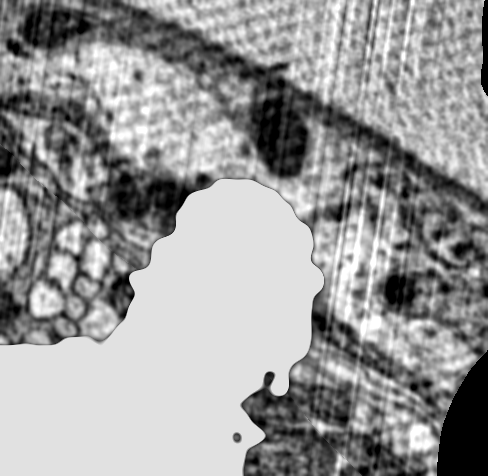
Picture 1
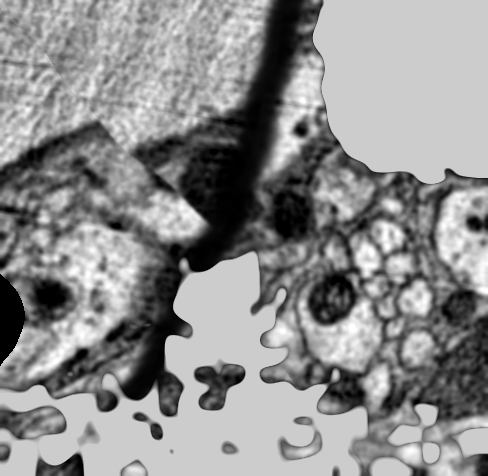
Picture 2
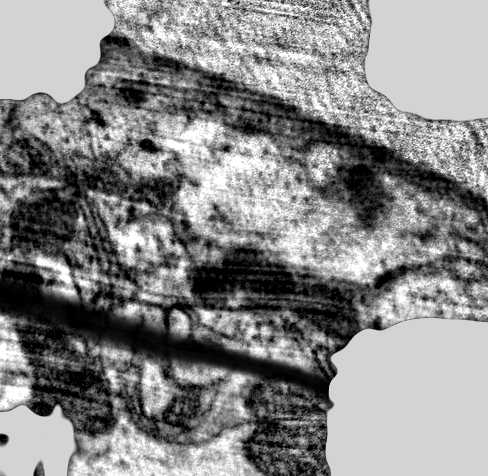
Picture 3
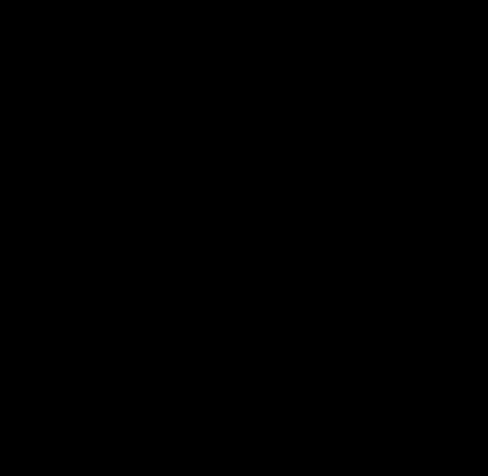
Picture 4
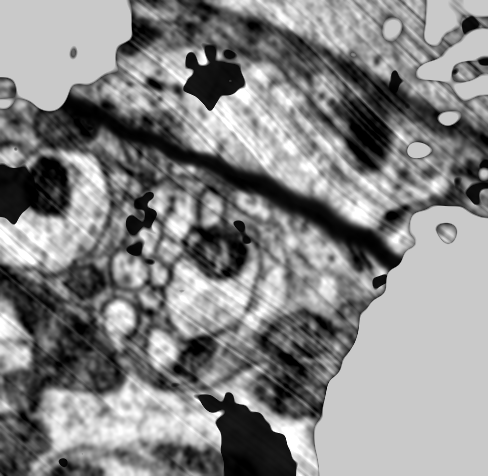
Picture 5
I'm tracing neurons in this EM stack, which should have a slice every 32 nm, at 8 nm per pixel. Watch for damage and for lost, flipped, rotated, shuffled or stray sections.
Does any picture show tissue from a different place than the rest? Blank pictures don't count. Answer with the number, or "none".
none

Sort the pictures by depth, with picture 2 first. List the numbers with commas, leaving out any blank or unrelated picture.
2, 1, 5, 3

